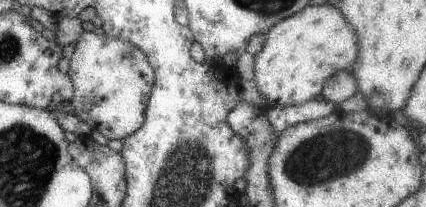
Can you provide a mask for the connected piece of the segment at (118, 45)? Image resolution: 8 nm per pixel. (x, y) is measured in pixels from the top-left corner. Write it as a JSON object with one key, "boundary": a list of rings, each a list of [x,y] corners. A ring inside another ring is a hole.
{"boundary":[[[82,31],[68,60],[66,74],[72,83],[71,112],[85,121],[91,130],[97,130],[111,140],[123,139],[139,129],[155,81],[153,68],[131,42]]]}

